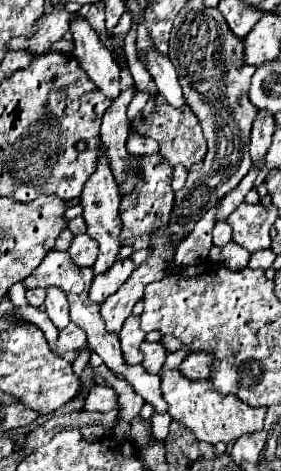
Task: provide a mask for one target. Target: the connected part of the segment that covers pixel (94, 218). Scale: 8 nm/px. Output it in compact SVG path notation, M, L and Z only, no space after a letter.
M99 141L97 145L99 149L99 155L97 155L97 169L95 173L89 177L89 181L85 183L81 195L79 195L79 205L83 207L83 219L87 223L87 235L91 235L97 243L99 243L99 255L97 255L97 261L93 265L93 271L95 273L103 273L105 269L109 269L109 265L113 265L115 261L115 255L121 247L119 243L119 231L121 231L121 225L119 225L119 187L117 187L117 181L113 177L113 171L107 163L107 149L105 149L105 143Z

